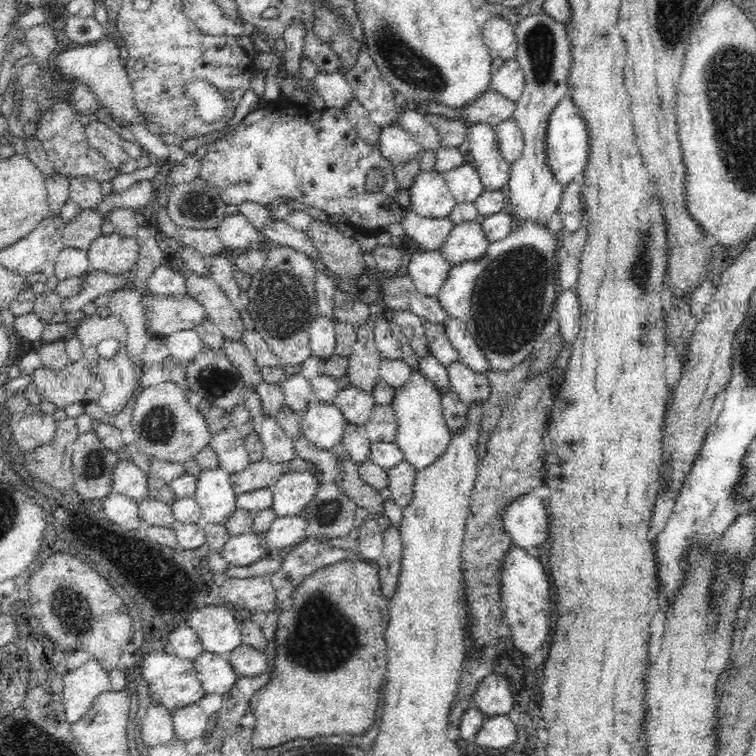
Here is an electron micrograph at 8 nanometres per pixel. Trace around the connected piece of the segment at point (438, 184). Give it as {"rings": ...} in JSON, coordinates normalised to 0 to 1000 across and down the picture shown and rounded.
{"rings":[[[574,224],[566,228],[556,225],[540,250],[542,272],[558,287],[587,288],[604,269],[585,230]]]}

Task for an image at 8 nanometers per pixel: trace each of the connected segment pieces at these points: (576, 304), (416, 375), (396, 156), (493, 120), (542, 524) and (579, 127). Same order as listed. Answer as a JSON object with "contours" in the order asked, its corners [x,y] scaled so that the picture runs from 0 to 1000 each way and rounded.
{"contours":[[[[761,382],[743,384],[734,397],[733,409],[738,419],[739,440],[745,454],[757,455],[769,431],[767,398]]],[[[548,489],[534,511],[522,515],[517,532],[525,553],[522,586],[533,601],[533,608],[550,622],[566,619],[586,598],[597,581],[597,566],[590,561],[583,521],[577,509],[554,489]]],[[[525,163],[504,168],[497,192],[504,205],[521,220],[542,214],[557,200],[550,181],[537,175]]],[[[652,118],[643,119],[635,130],[630,130],[627,135],[622,135],[606,146],[610,161],[614,161],[618,168],[622,164],[639,161],[653,167],[677,155],[680,148],[680,135]]],[[[698,652],[667,677],[667,700],[679,721],[697,728],[726,713],[728,677],[724,664]]],[[[746,127],[724,159],[721,200],[725,220],[733,229],[734,238],[749,246],[761,238],[767,238],[772,230],[779,202],[779,180],[774,159],[765,149],[757,128]]]]}

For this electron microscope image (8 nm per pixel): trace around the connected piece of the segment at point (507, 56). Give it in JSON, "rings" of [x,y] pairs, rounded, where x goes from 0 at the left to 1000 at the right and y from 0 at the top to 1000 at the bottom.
{"rings":[[[661,20],[649,21],[636,41],[652,77],[661,75],[667,81],[683,77],[684,54],[677,29]]]}

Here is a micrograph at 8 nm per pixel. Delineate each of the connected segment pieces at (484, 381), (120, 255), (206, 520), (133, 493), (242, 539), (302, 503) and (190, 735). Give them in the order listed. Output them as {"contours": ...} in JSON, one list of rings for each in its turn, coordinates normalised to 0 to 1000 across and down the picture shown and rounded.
{"contours":[[[[606,476],[591,484],[595,516],[608,525],[620,538],[623,534],[643,532],[648,521],[648,507],[640,493],[624,489],[619,483]]],[[[151,307],[132,311],[115,328],[120,356],[163,364],[180,356],[184,323],[180,313],[167,315]]],[[[290,616],[266,622],[259,636],[257,657],[266,673],[262,694],[267,700],[275,693],[299,693],[304,683],[316,673],[306,627]]],[[[157,610],[152,616],[149,651],[168,656],[175,663],[196,660],[196,626],[185,622],[175,610]]],[[[329,705],[302,712],[292,735],[307,749],[328,749],[341,743],[351,729],[347,708]]],[[[381,623],[361,643],[360,673],[368,684],[393,683],[415,659],[423,634],[413,626]]],[[[259,930],[226,940],[229,952],[229,972],[241,981],[251,981],[270,971],[275,947]]]]}

